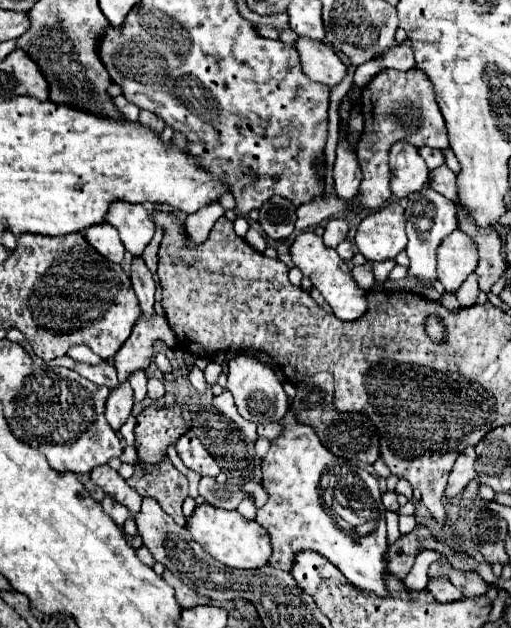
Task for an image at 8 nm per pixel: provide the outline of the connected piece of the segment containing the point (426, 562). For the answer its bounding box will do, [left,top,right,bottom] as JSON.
[405,551,439,591]

